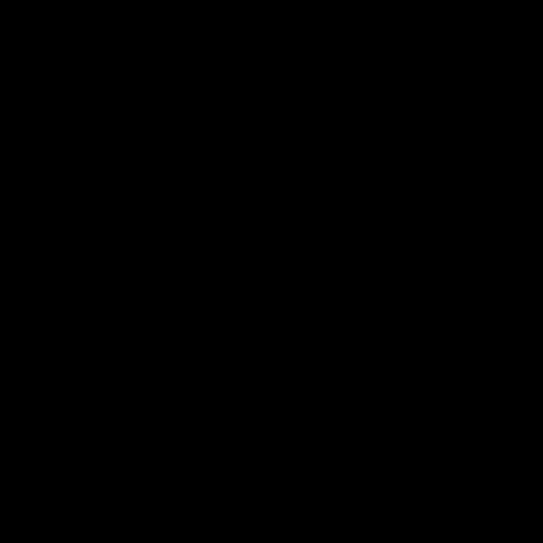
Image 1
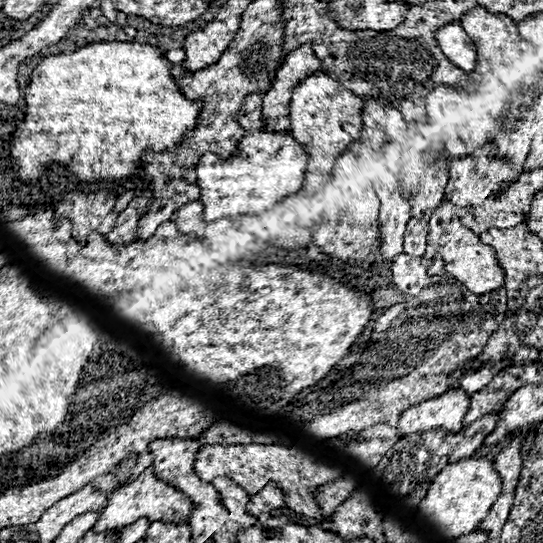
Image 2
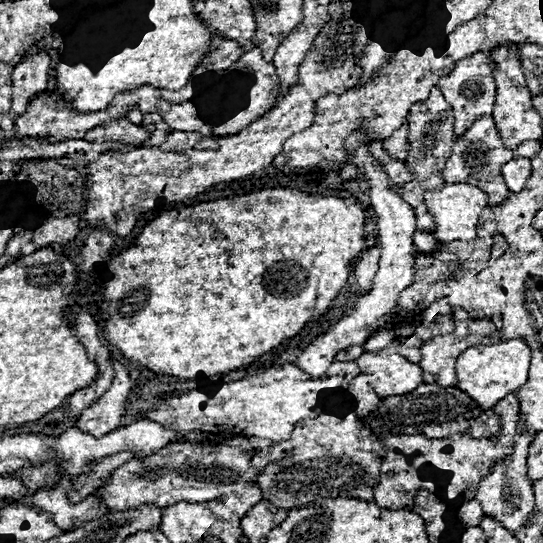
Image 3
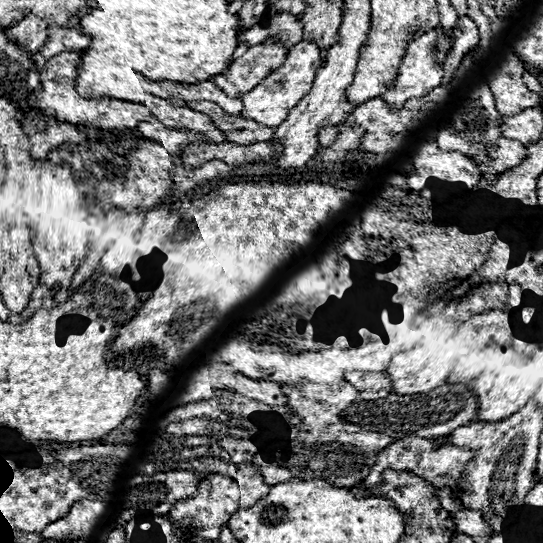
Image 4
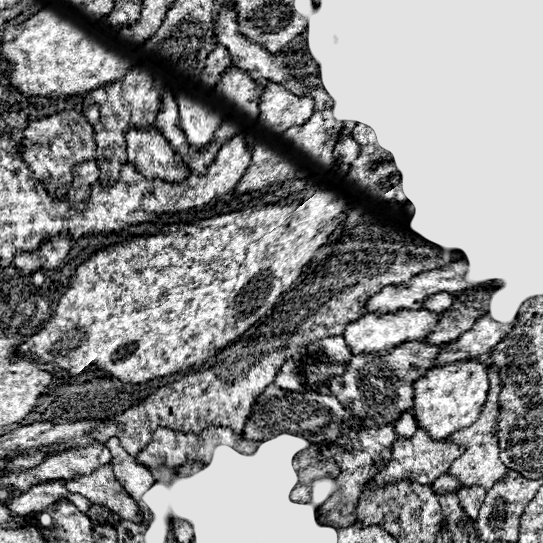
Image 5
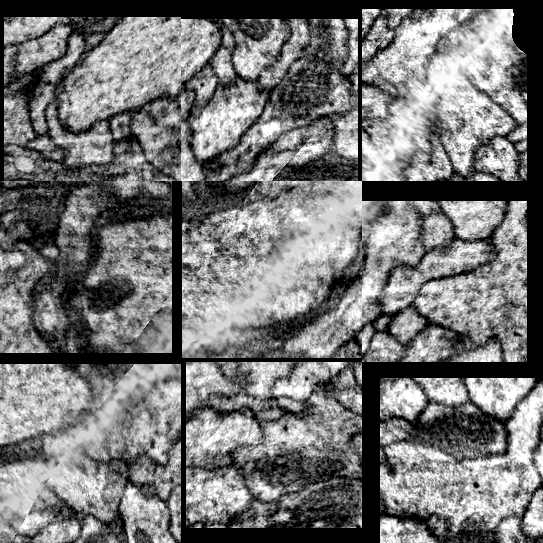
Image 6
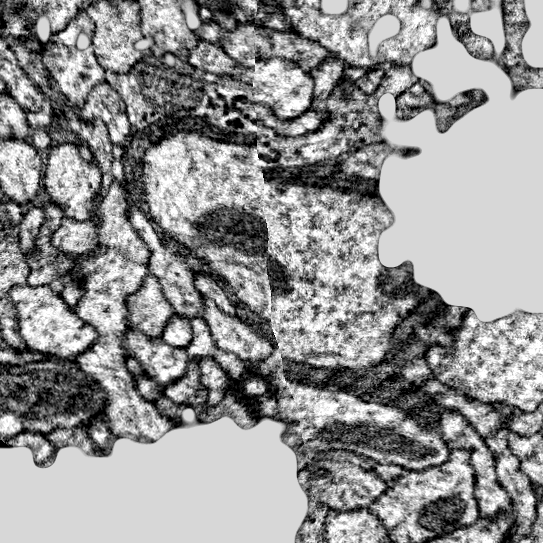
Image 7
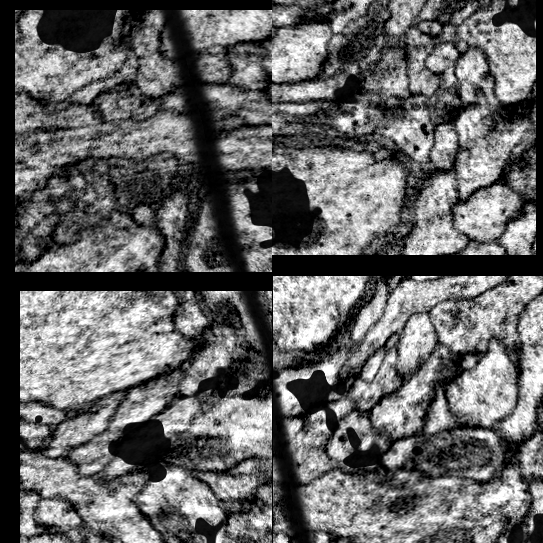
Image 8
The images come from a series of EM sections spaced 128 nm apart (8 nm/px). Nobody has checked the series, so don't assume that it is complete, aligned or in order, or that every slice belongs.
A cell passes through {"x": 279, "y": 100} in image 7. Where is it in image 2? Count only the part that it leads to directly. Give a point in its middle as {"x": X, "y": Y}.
{"x": 269, "y": 167}

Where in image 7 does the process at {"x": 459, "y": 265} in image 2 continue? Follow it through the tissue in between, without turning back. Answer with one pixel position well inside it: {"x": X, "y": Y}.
{"x": 68, "y": 179}

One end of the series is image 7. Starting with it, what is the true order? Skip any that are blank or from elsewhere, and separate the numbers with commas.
7, 8, 6, 3, 4, 5, 2

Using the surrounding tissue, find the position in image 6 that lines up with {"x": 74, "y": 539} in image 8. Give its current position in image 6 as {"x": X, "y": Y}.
{"x": 81, "y": 541}

